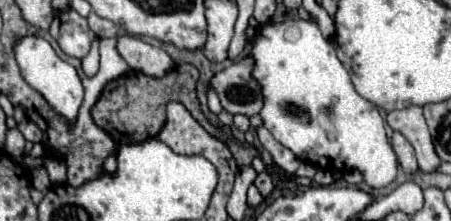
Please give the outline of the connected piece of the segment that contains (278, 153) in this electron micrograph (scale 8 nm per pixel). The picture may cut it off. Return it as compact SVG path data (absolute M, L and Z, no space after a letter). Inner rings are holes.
M264 126L258 128L258 140L260 140L260 144L272 154L274 162L276 162L282 170L286 170L288 174L294 174L294 172L298 170L300 160L298 160L288 148L284 148L280 142L276 142L274 136L272 136Z

